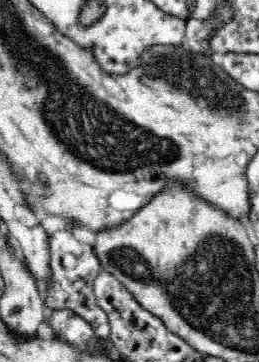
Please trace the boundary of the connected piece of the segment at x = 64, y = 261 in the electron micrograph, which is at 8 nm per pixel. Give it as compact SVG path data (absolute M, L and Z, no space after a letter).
M59 229L47 236L47 245L49 245L49 278L45 280L47 286L43 297L47 310L69 309L91 325L97 338L108 338L110 336L108 314L97 304L93 290L94 280L102 270L97 255L93 253L93 247L77 240L66 229Z

